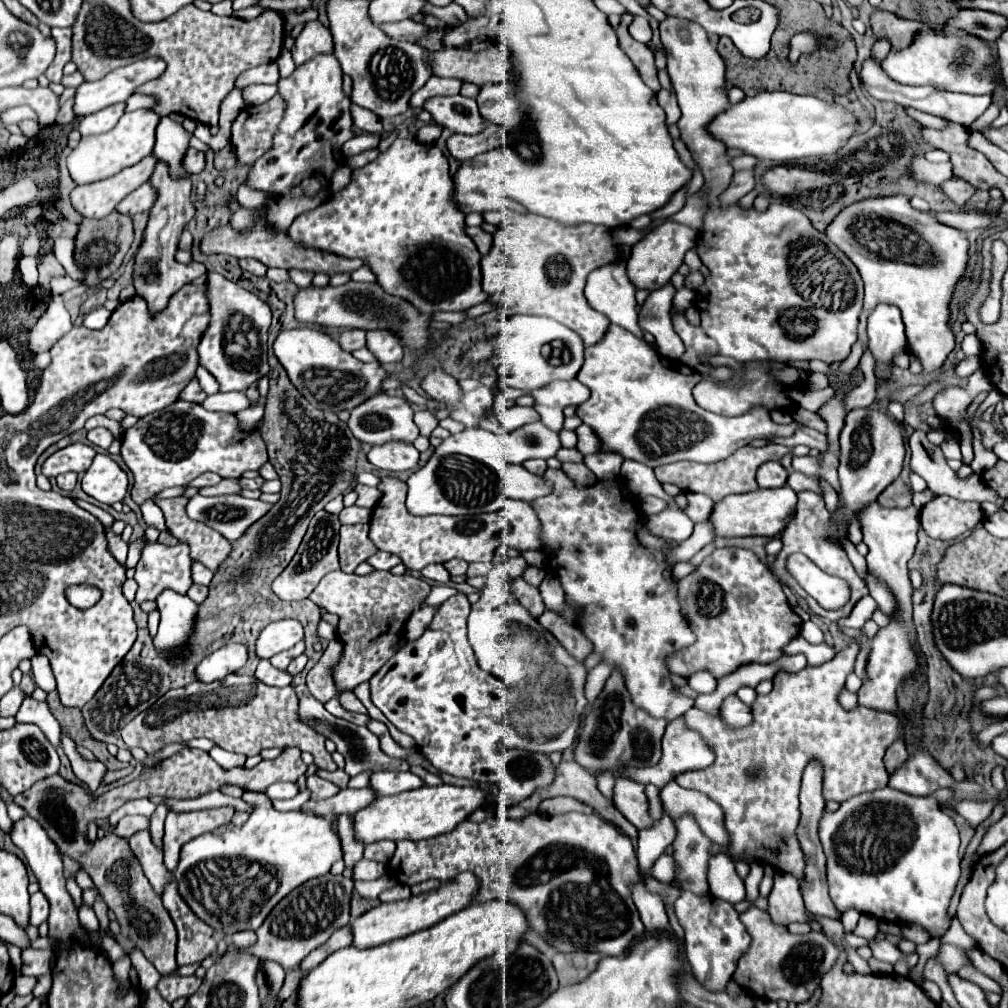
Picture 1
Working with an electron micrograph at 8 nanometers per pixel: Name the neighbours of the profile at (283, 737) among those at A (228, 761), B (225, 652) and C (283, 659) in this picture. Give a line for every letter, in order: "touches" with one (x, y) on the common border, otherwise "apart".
A: touches (231, 751)
B: touches (215, 679)
C: apart

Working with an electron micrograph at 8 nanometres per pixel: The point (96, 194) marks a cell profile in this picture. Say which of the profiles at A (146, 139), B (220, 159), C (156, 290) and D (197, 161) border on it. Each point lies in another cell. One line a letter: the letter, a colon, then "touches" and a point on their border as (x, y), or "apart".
A: touches (118, 172)
B: apart
C: touches (152, 172)
D: apart

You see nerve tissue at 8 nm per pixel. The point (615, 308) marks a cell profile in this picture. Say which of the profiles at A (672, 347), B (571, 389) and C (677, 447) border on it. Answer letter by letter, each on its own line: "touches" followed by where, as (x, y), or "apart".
A: touches (637, 321)
B: apart
C: touches (626, 329)

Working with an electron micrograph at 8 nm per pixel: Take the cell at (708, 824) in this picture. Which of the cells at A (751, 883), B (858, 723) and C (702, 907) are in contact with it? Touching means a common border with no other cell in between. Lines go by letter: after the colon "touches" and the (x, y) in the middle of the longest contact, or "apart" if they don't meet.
A: apart
B: touches (712, 801)
C: apart

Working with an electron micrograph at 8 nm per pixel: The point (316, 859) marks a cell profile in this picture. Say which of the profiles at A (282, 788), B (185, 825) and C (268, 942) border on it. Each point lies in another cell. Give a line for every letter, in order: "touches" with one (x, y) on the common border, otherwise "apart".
A: touches (267, 795)
B: touches (193, 839)
C: touches (288, 894)

